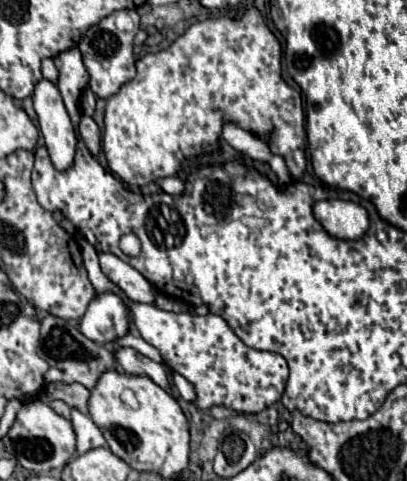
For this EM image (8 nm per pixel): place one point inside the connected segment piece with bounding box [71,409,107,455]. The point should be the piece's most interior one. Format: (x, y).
(89, 436)

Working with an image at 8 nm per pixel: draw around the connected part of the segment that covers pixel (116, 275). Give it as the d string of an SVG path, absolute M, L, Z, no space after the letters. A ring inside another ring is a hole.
M101 253L99 265L105 273L105 277L109 281L113 281L127 299L135 301L135 303L153 303L157 297L155 287L131 265L127 265L125 261L121 261L119 257L111 255L111 253Z

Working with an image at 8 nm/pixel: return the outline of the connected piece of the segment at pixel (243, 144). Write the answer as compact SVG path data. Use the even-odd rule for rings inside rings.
M229 123L223 127L223 139L233 147L237 149L239 153L255 159L255 161L261 161L261 163L269 163L271 159L271 151L269 151L269 145L259 139L257 135L249 133L249 131L243 131L241 127Z

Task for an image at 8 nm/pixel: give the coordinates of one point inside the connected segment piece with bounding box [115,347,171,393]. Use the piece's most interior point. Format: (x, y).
(131, 362)

